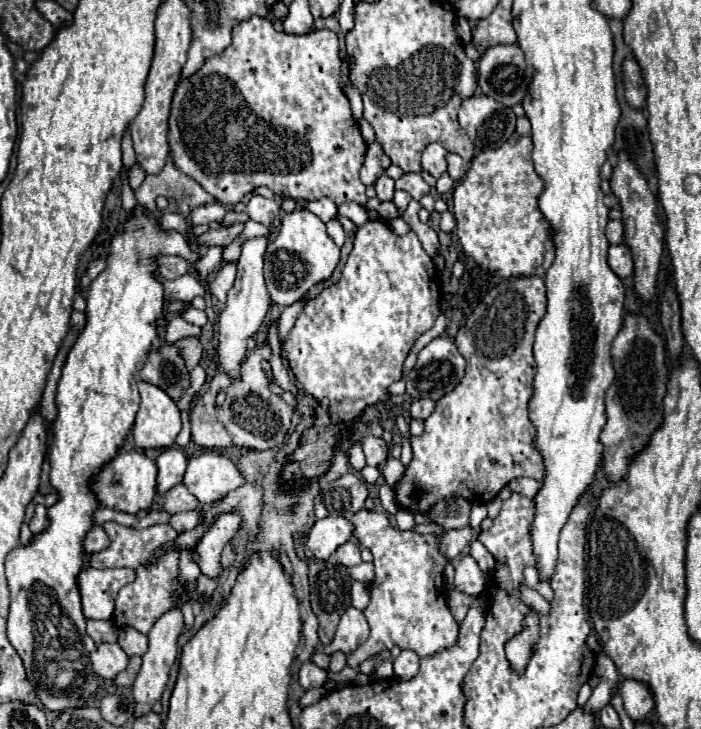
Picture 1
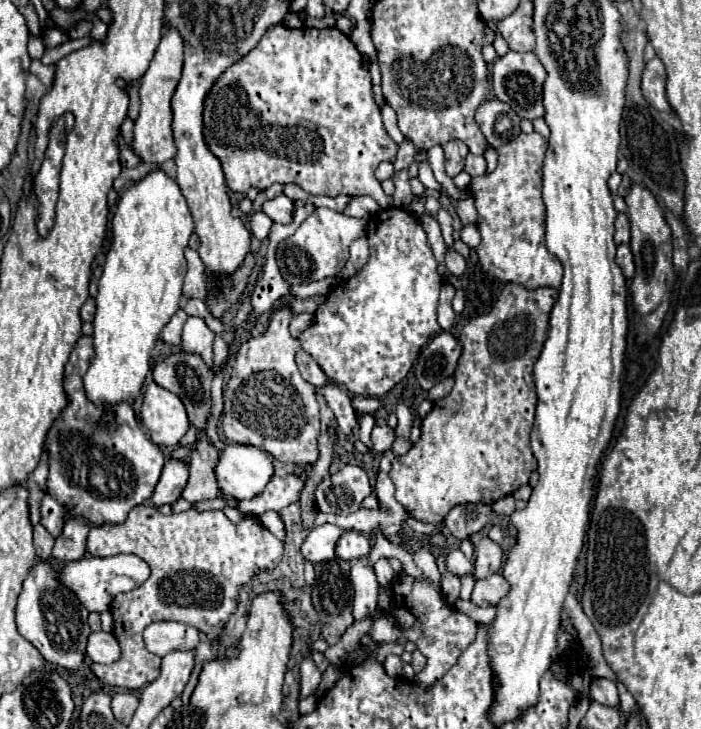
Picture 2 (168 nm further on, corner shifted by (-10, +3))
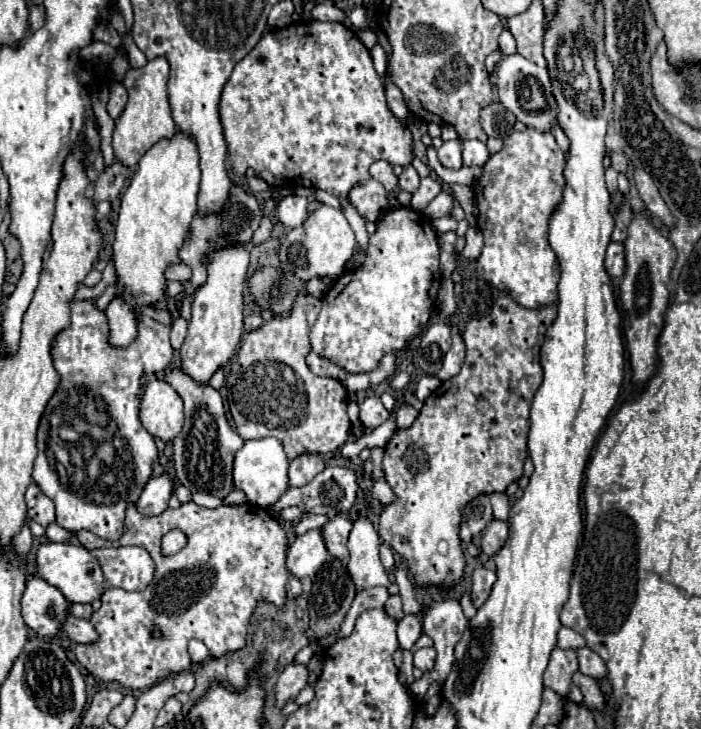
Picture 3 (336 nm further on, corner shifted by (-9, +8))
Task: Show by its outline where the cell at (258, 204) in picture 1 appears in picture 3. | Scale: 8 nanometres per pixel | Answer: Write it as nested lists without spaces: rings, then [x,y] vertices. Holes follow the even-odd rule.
[[[286,196],[280,204],[278,204],[278,220],[288,226],[288,228],[296,228],[298,224],[302,224],[308,216],[308,200],[302,196]]]

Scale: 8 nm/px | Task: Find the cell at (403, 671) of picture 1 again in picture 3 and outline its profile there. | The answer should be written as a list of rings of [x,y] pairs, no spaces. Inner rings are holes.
[[[420,648],[414,654],[414,666],[420,668],[422,672],[430,672],[436,662],[436,650],[434,648]]]

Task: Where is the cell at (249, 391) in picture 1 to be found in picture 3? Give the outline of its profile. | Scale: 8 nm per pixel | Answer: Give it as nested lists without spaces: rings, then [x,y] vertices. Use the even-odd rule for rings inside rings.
[[[298,294],[288,316],[274,316],[258,330],[244,334],[226,374],[228,404],[238,436],[242,440],[274,436],[284,446],[288,460],[300,454],[326,456],[338,450],[350,434],[346,388],[338,380],[314,376],[304,362],[310,350],[308,332],[316,322],[318,304],[320,298]]]

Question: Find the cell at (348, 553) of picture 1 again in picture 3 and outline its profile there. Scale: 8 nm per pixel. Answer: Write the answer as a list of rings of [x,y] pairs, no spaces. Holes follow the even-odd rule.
[[[336,516],[332,518],[324,528],[322,528],[322,534],[324,534],[324,540],[326,540],[326,548],[328,552],[334,556],[334,558],[346,558],[348,556],[348,548],[346,548],[346,542],[348,542],[348,536],[350,536],[350,530],[352,530],[352,522],[344,516]]]

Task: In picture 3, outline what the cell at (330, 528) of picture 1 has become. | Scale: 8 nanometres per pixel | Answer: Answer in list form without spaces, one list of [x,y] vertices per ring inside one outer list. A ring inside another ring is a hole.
[[[316,528],[302,536],[296,536],[296,540],[288,548],[286,566],[298,578],[304,576],[312,578],[314,572],[318,572],[318,568],[326,562],[326,558],[328,558],[328,548],[322,530]]]

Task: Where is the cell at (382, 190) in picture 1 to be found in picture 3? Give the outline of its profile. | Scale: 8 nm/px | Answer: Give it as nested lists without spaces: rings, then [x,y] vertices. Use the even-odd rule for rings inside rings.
[[[408,164],[404,168],[404,172],[398,176],[398,188],[404,190],[404,192],[416,192],[420,186],[420,176],[416,174],[416,170],[412,168],[412,164]]]

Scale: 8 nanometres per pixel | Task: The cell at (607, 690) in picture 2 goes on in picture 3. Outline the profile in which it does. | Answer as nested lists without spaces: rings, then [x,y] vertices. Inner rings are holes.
[[[578,648],[578,664],[580,664],[580,672],[594,678],[594,680],[604,680],[608,676],[606,672],[606,664],[602,662],[602,658],[592,652],[590,648]]]

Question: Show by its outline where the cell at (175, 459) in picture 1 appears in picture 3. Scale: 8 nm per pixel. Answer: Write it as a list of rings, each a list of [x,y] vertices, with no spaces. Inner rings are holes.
[[[160,474],[156,478],[150,478],[144,486],[144,492],[140,500],[136,502],[138,510],[148,516],[162,514],[168,508],[168,500],[174,490],[174,480],[168,474]]]

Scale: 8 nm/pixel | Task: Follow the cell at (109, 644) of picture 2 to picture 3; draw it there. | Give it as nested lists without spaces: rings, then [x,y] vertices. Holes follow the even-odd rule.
[[[74,616],[66,618],[64,630],[70,636],[70,640],[76,642],[76,644],[94,644],[100,638],[96,628],[88,620],[80,620],[80,618],[74,618]]]

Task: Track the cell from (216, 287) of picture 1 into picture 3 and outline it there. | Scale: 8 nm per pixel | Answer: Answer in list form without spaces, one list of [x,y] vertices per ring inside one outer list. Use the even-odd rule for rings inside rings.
[[[172,264],[170,268],[166,268],[166,278],[168,280],[178,280],[178,282],[188,282],[192,276],[192,270],[188,264]]]

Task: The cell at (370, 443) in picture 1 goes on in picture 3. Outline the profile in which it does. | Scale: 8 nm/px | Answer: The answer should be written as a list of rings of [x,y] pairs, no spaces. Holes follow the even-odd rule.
[[[368,396],[362,404],[360,404],[360,420],[368,430],[374,430],[378,426],[382,426],[388,420],[388,410],[384,408],[384,404],[380,402],[378,396]]]

